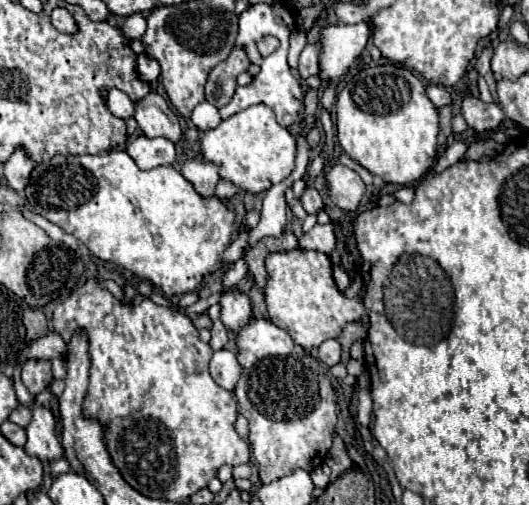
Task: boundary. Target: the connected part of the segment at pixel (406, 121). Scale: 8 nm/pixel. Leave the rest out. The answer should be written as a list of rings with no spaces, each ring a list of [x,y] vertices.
[[[376,65],[356,73],[338,93],[336,131],[340,147],[372,175],[386,183],[410,185],[434,165],[438,111],[412,71],[400,65]]]

